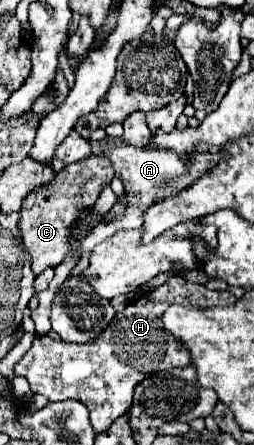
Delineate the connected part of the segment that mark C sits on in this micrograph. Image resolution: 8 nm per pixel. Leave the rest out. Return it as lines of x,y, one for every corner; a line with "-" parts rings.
88,156
80,162
64,166
48,186
40,186
40,190
32,190
28,198
24,198
24,206
20,208
20,236
22,242
32,256
32,272
40,274
46,268
58,266
70,250
68,228
76,222
80,212
88,206
94,206
98,194
110,180
114,178
112,164
106,156

